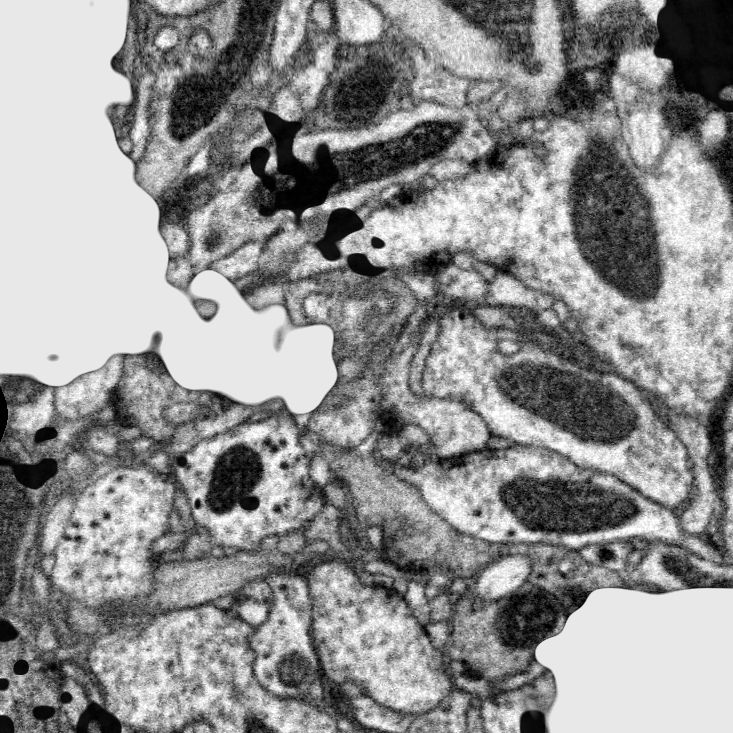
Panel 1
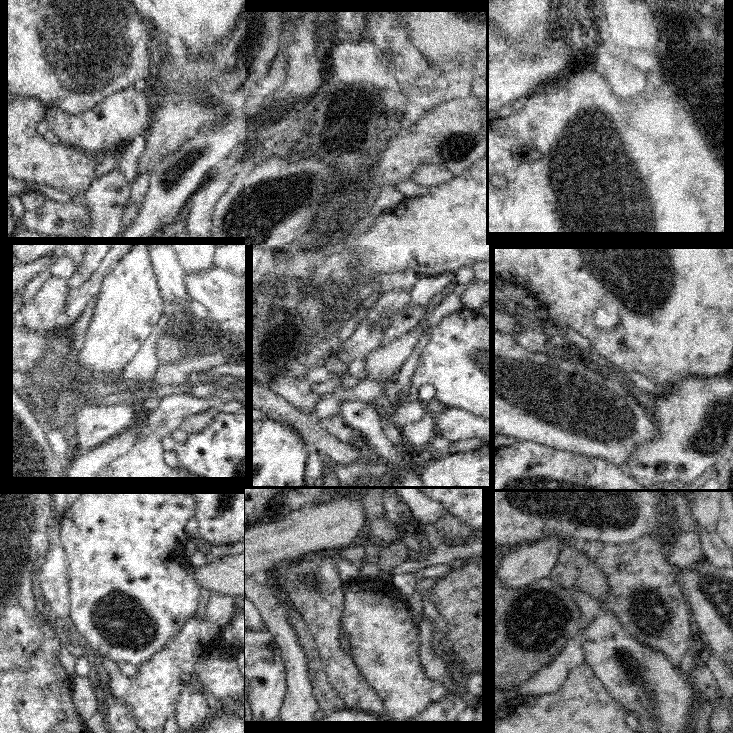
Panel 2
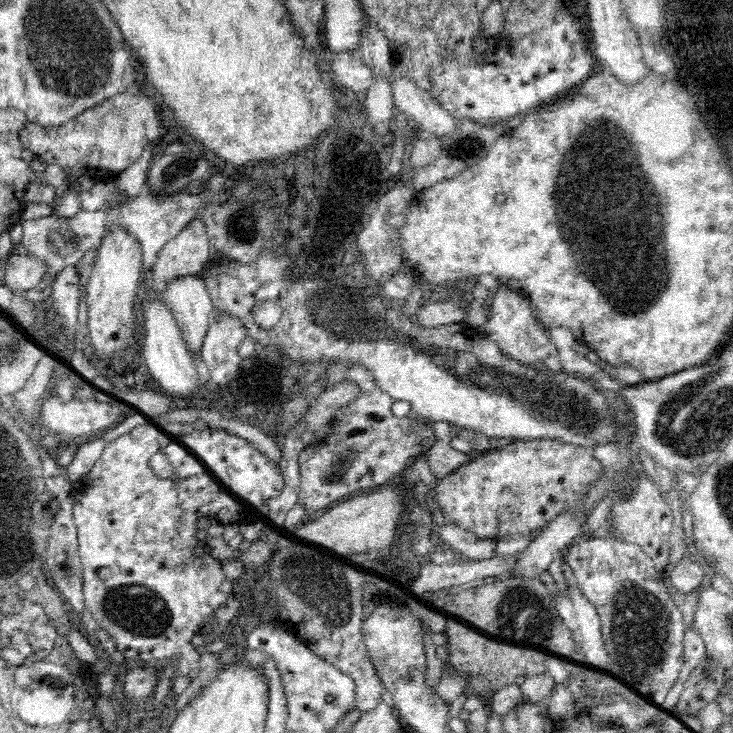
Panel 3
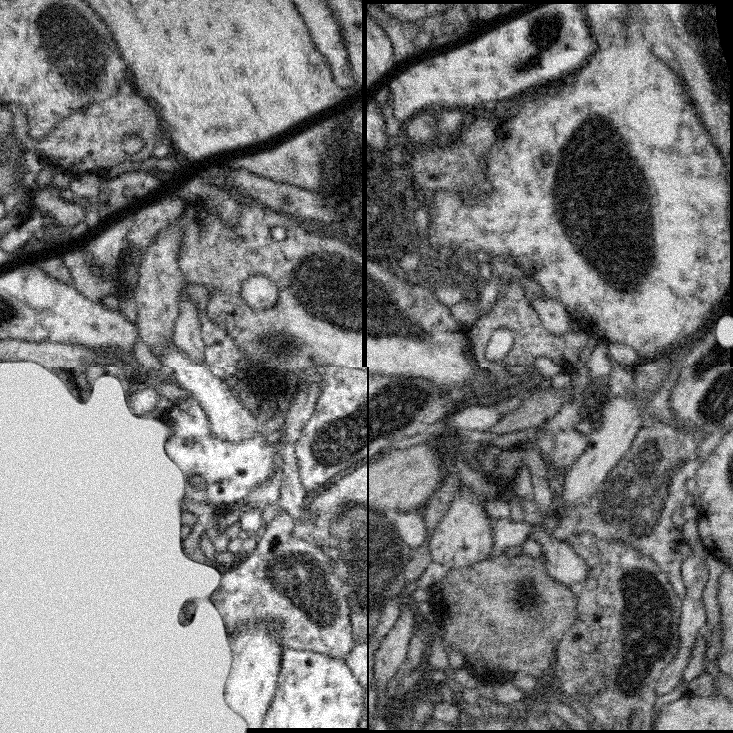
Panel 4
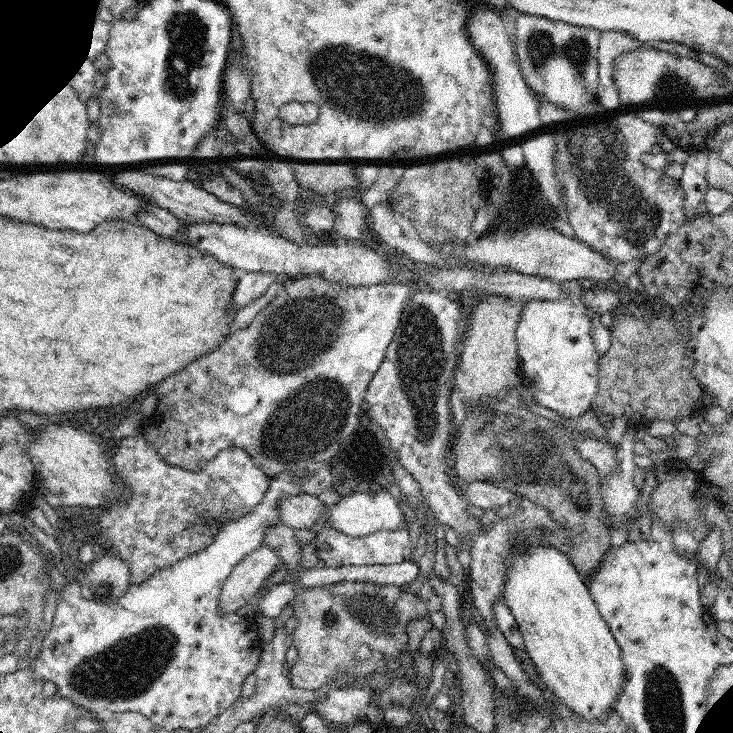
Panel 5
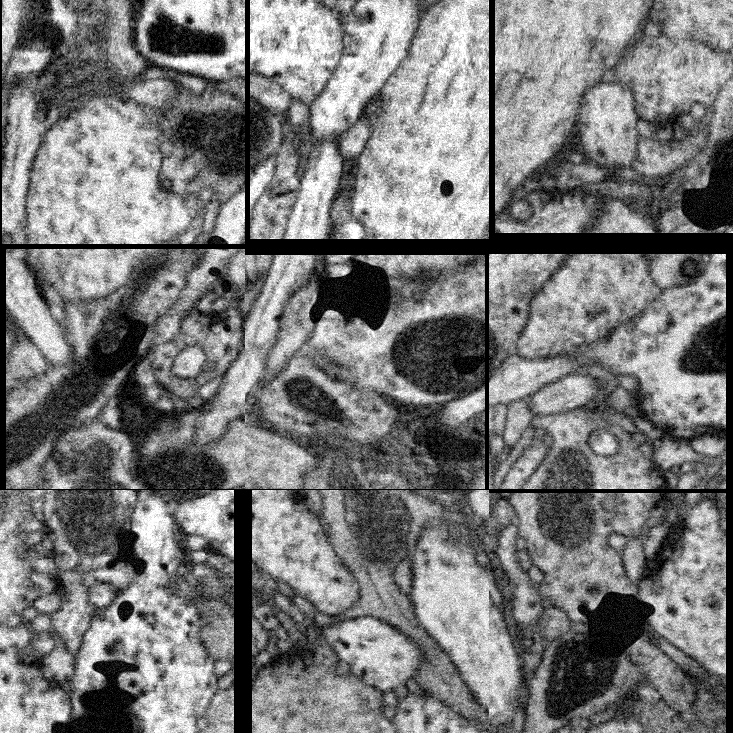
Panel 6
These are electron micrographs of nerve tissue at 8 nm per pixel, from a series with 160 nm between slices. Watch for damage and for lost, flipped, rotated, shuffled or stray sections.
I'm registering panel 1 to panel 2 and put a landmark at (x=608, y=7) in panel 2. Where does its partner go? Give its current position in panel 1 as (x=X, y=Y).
(x=618, y=19)

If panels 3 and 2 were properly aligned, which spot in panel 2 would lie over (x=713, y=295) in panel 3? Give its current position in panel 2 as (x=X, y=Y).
(x=720, y=295)

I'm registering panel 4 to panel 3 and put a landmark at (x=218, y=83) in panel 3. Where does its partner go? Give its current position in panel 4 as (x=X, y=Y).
(x=225, y=95)

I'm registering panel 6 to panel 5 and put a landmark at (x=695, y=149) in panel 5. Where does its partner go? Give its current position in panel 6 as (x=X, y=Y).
(x=11, y=545)

